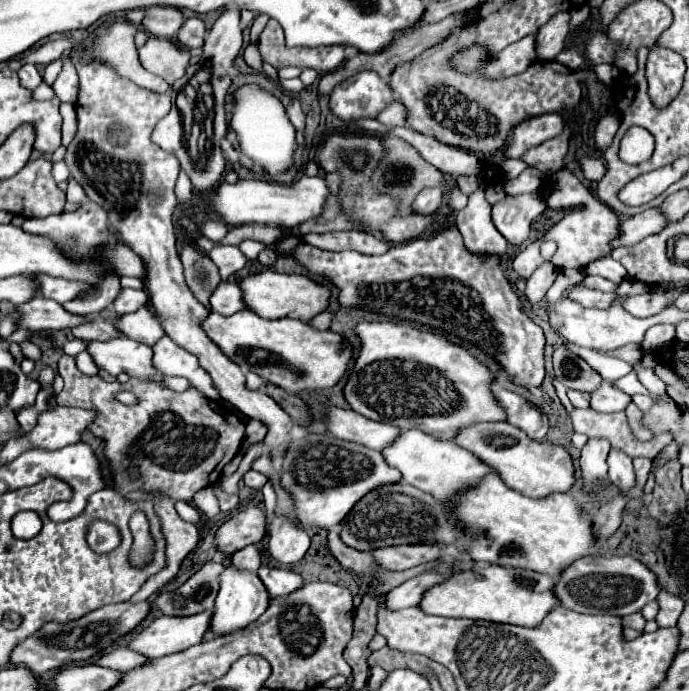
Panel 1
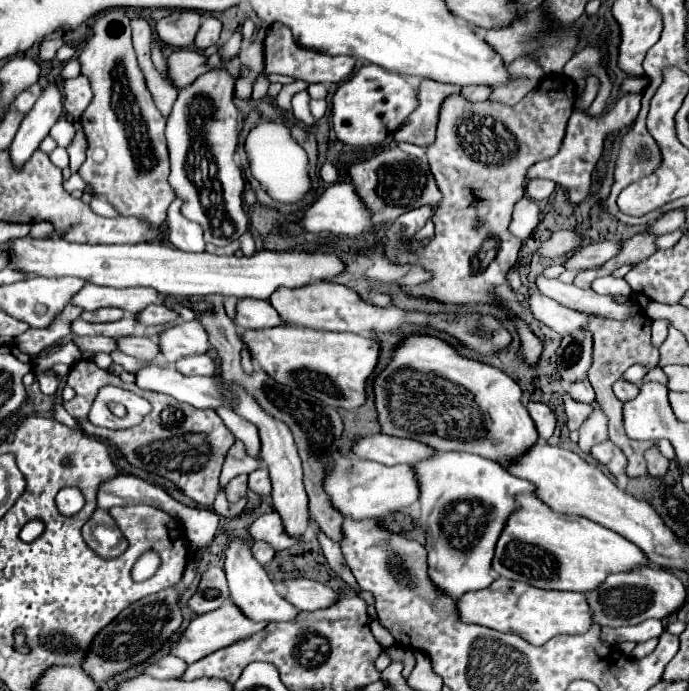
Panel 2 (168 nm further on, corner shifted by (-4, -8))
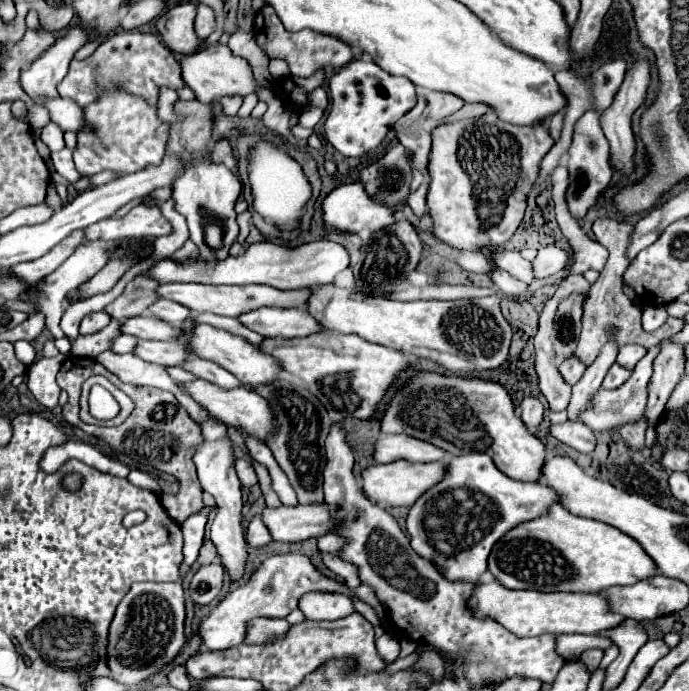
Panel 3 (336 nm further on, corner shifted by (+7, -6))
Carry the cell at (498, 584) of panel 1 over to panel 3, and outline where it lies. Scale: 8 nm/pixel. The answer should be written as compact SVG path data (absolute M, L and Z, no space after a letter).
M500 582L480 584L468 606L476 616L490 616L516 636L540 634L598 634L620 626L626 616L610 610L610 602L602 594L572 594L572 592L536 592L536 590L508 590Z

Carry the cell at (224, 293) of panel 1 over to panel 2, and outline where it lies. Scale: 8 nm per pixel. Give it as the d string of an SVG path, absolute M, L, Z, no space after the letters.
M241 298L235 310L235 326L239 330L255 330L255 328L271 328L279 326L281 318L277 310L269 304L269 300Z

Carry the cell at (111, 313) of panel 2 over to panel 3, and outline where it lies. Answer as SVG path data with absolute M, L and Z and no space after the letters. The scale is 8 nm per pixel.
M92 312L92 314L88 314L88 316L82 318L82 322L80 322L80 334L86 336L86 334L100 332L102 328L108 326L110 320L112 320L112 318L110 318L106 312Z

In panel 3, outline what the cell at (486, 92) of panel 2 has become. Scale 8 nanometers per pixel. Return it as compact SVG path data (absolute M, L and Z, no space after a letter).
M428 92L426 102L428 102L428 120L430 122L440 122L442 118L454 114L464 104L458 96L450 96L450 94L442 94L442 92Z

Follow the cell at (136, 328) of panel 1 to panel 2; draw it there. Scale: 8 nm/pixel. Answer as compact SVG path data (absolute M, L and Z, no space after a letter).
M175 322L159 334L159 354L173 364L189 354L203 354L209 348L207 332L199 322Z

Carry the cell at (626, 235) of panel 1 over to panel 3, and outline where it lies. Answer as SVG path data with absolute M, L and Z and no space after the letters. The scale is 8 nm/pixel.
M546 246L546 248L540 248L536 258L532 260L532 272L536 278L546 278L558 270L562 270L564 266L568 266L568 260L570 256L556 248L556 246Z

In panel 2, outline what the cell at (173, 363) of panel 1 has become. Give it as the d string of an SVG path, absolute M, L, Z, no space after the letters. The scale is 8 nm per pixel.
M191 354L191 356L179 358L175 362L175 368L183 376L215 376L215 372L217 372L213 358L209 358L205 354Z

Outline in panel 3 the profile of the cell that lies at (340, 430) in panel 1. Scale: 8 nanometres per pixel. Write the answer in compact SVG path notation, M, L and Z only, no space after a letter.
M396 434L396 436L382 436L376 442L374 460L380 464L396 462L396 460L412 460L412 462L436 462L444 460L446 452L430 442Z

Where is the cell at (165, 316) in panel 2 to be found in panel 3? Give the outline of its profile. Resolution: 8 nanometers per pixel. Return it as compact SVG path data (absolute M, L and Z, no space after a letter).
M166 298L154 302L148 310L150 310L150 314L154 314L162 320L168 320L170 324L182 324L192 314L186 306L182 306L178 302L172 302L172 300L166 300Z

